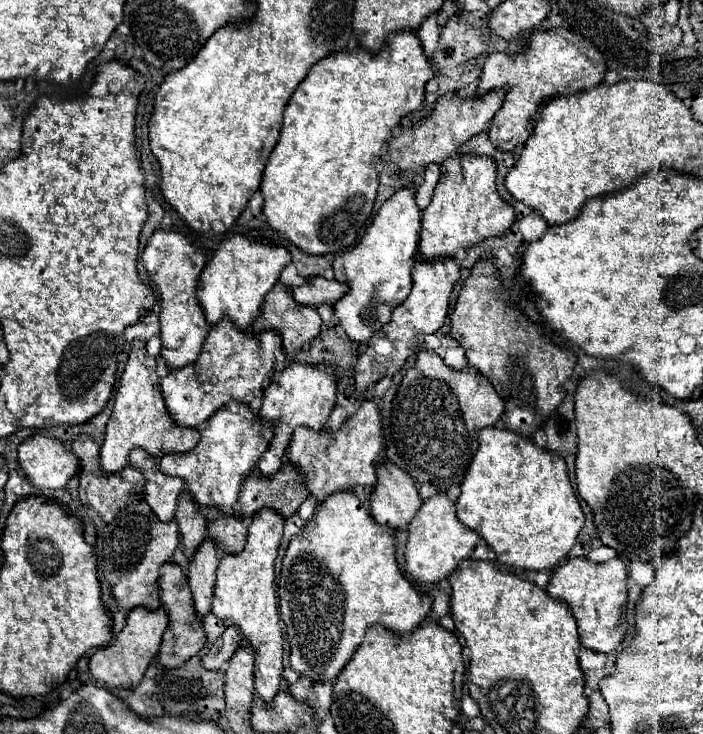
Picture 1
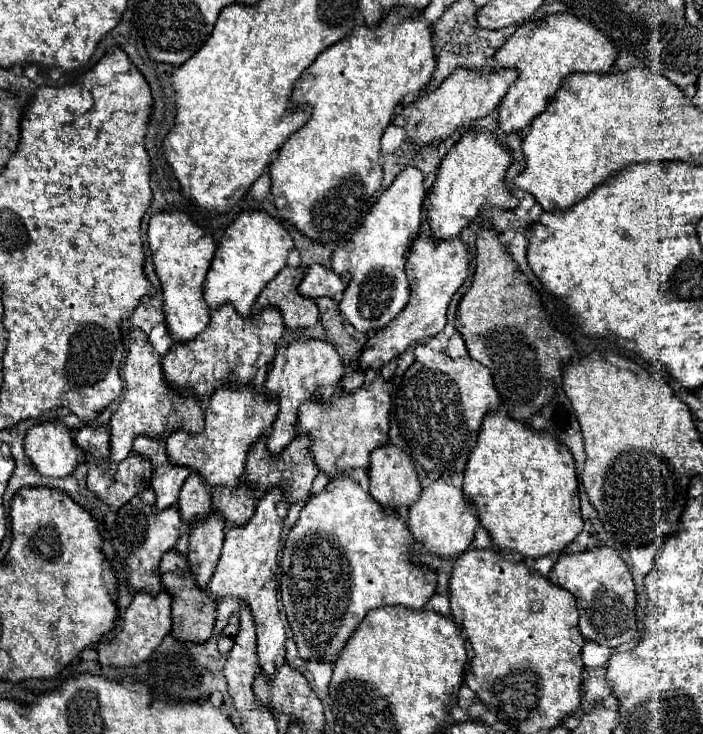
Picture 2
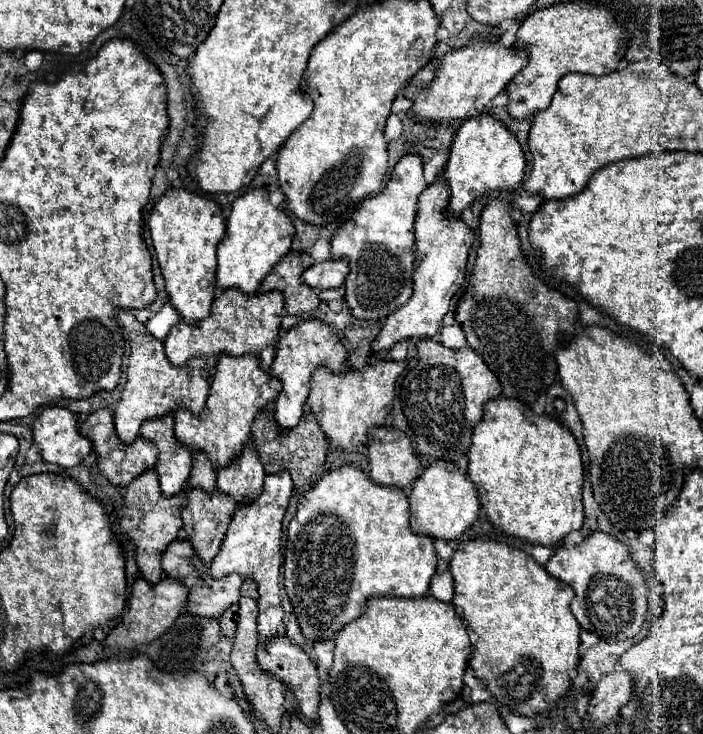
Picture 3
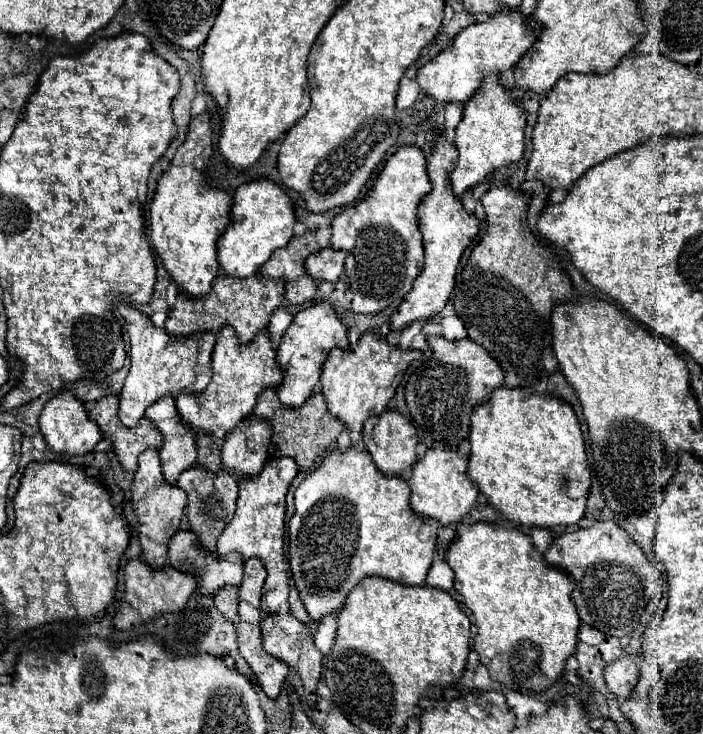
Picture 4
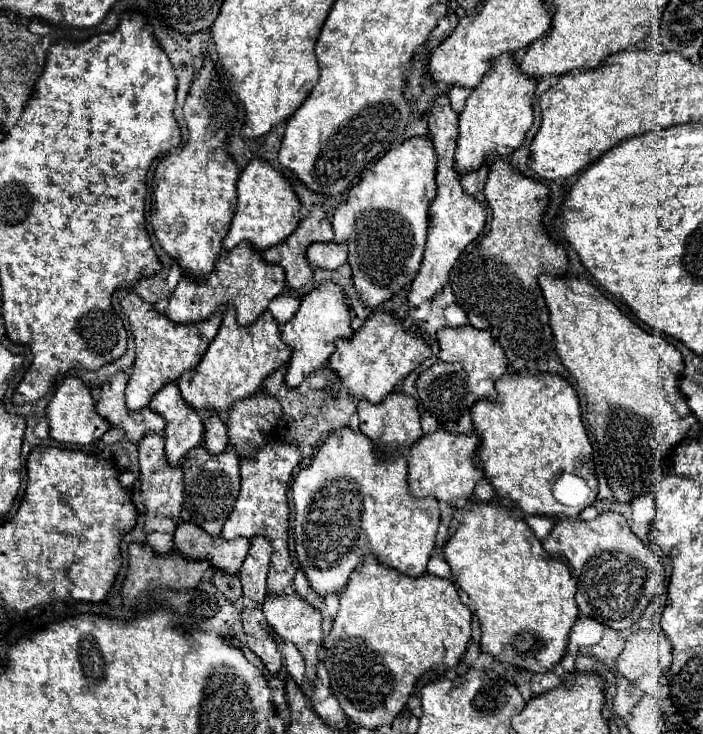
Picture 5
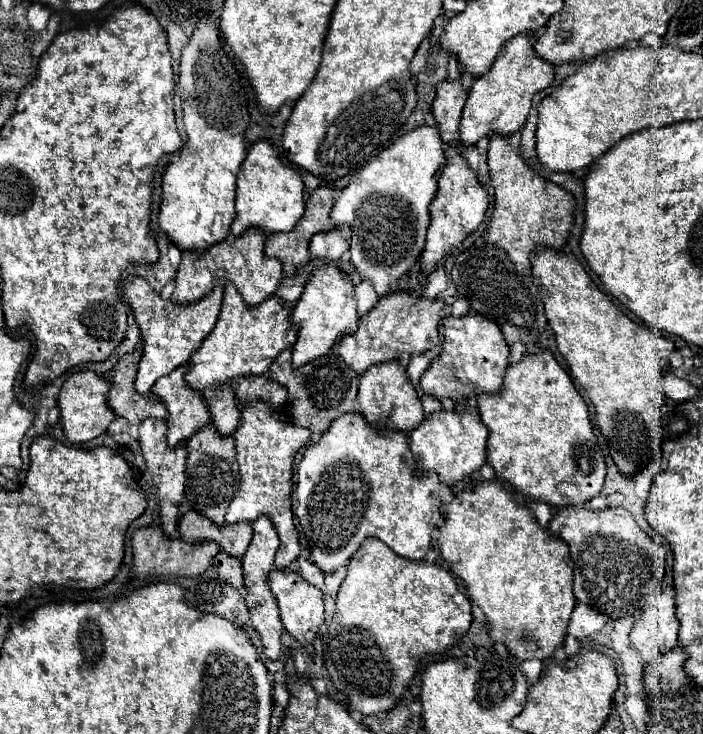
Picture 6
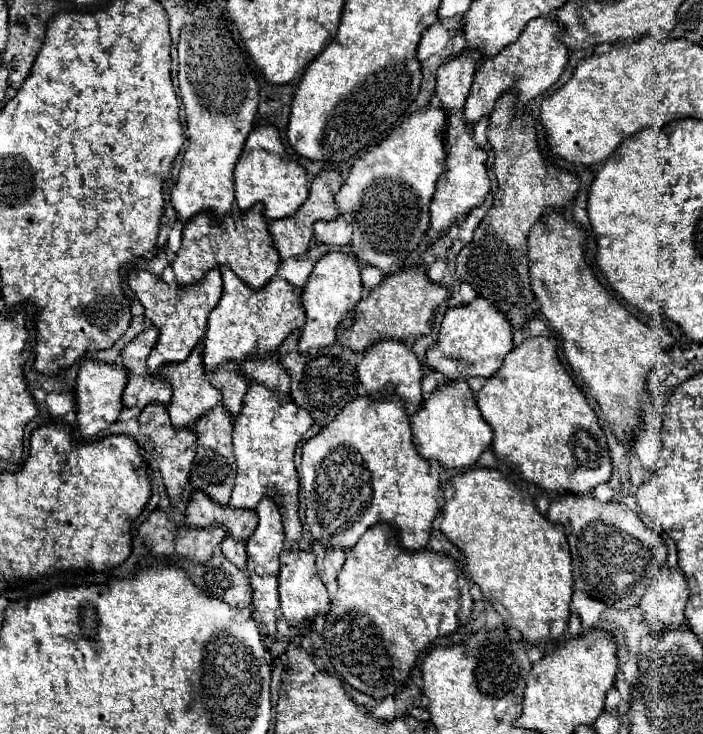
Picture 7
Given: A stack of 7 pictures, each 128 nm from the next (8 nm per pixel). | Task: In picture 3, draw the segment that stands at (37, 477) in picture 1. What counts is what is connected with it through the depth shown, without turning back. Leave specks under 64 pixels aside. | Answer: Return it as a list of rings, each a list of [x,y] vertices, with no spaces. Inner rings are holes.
[[[64,406],[46,408],[34,422],[34,444],[46,462],[74,468],[92,450],[92,442],[80,434],[76,416]]]

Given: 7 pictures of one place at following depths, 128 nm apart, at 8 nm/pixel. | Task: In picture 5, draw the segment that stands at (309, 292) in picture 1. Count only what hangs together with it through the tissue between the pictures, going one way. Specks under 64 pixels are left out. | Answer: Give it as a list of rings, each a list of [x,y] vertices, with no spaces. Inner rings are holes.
[[[314,242],[308,246],[306,256],[312,266],[336,270],[348,260],[348,242]]]

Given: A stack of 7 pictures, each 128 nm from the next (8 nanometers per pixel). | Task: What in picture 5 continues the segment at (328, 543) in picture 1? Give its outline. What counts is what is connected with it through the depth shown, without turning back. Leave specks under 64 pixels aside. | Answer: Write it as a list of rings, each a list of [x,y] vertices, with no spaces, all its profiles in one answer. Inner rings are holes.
[[[348,426],[338,428],[318,448],[310,466],[300,470],[294,478],[292,498],[296,504],[296,556],[312,588],[320,596],[340,592],[346,586],[352,570],[358,568],[366,554],[376,554],[380,562],[408,576],[420,576],[426,572],[426,564],[440,526],[438,500],[432,496],[414,498],[410,494],[406,458],[402,454],[382,454],[382,450],[362,432],[356,432]]]

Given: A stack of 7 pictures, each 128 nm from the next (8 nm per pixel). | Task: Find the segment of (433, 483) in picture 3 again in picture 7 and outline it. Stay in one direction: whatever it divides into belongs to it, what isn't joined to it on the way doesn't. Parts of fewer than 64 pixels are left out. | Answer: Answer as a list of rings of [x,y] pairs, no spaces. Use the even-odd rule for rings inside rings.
[[[446,380],[438,386],[422,408],[410,416],[414,444],[420,456],[436,458],[446,468],[470,468],[492,442],[492,428],[484,422],[476,408],[474,394],[466,380]]]

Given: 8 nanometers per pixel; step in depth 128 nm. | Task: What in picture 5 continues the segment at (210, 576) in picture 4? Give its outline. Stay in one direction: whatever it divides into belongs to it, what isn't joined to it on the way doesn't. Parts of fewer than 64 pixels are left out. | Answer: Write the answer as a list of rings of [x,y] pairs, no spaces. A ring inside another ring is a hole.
[[[182,522],[174,534],[174,550],[186,558],[208,558],[212,566],[224,572],[238,572],[250,548],[250,540],[236,536],[224,540],[222,536],[210,536],[194,522]]]

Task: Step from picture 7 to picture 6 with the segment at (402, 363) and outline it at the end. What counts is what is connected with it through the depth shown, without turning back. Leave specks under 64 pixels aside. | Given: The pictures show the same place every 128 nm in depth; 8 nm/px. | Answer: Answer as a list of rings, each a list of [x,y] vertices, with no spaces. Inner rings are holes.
[[[390,360],[384,364],[374,364],[360,376],[360,388],[358,388],[358,404],[362,416],[374,424],[374,426],[388,426],[402,432],[410,432],[424,420],[424,408],[422,402],[408,380],[406,368],[400,364],[400,360]]]

